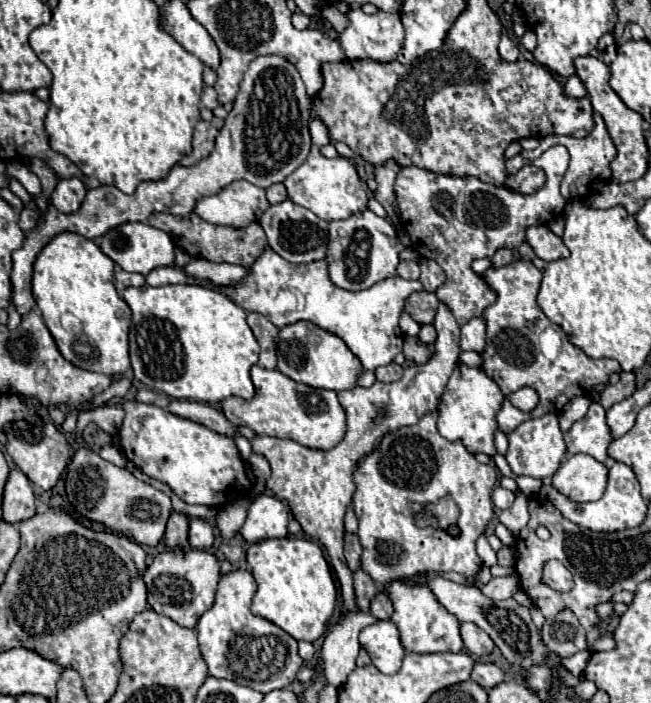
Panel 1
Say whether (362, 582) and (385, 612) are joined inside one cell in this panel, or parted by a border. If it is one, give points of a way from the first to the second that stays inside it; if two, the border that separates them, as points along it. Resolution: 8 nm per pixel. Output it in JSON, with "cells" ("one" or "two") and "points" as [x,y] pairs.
{"cells":"two","points":[[369,613],[370,602],[372,601],[372,598],[374,598],[374,596],[376,596],[376,594],[378,594],[378,592],[381,589]]}

